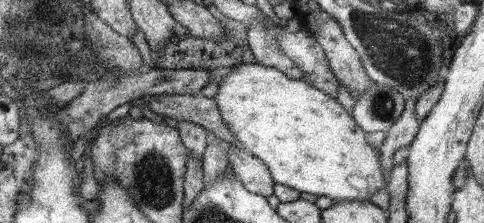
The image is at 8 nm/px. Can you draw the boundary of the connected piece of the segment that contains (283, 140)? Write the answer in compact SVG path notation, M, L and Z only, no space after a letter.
M240 64L229 68L219 80L214 101L220 109L224 124L236 137L239 146L258 158L270 170L274 182L285 184L317 197L328 196L335 202L370 200L376 191L386 186L382 171L382 156L368 146L366 132L358 126L336 98L302 79L290 78L280 70L260 64Z

